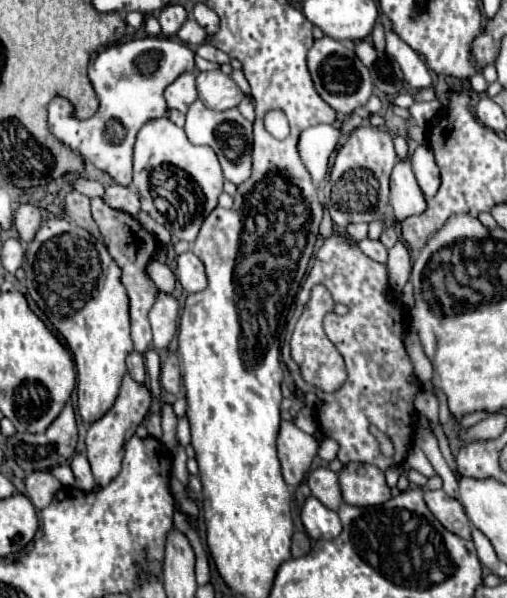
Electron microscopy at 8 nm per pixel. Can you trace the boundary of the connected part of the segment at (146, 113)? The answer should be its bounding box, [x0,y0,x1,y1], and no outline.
[48,37,194,185]

